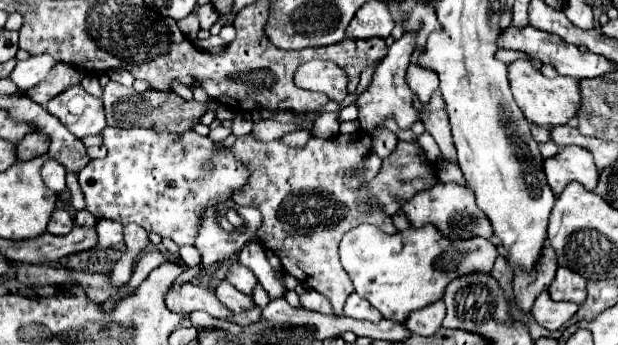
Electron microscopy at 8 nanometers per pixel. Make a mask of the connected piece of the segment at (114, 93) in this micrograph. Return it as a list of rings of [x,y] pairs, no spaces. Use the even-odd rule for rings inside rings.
[[[108,82],[104,86],[104,110],[106,110],[106,120],[108,126],[116,126],[116,128],[132,128],[132,126],[140,126],[140,128],[148,128],[148,130],[168,130],[168,132],[186,132],[190,130],[200,116],[204,114],[204,106],[196,100],[186,102],[182,100],[178,94],[170,92],[156,92],[156,90],[146,90],[144,94],[136,92],[134,88],[124,88],[118,82]]]

